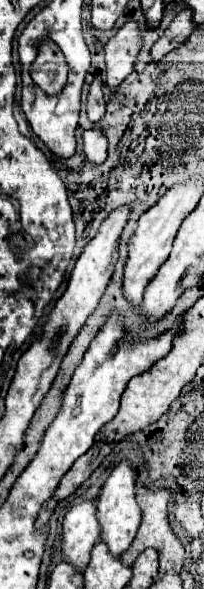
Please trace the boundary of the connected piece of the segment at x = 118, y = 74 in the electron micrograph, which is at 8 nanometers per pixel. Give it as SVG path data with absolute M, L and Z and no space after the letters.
M134 21L124 23L106 43L106 85L110 89L118 87L132 73L140 43L142 37L138 35L138 25Z

